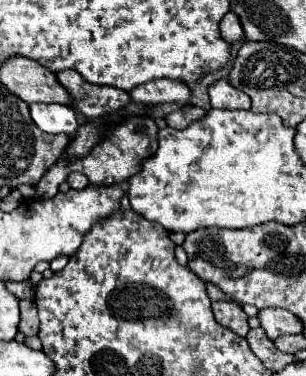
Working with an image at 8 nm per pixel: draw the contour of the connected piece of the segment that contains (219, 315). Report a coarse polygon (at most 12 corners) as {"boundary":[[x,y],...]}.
{"boundary":[[213,302],[215,320],[247,336],[247,314],[235,302]]}

